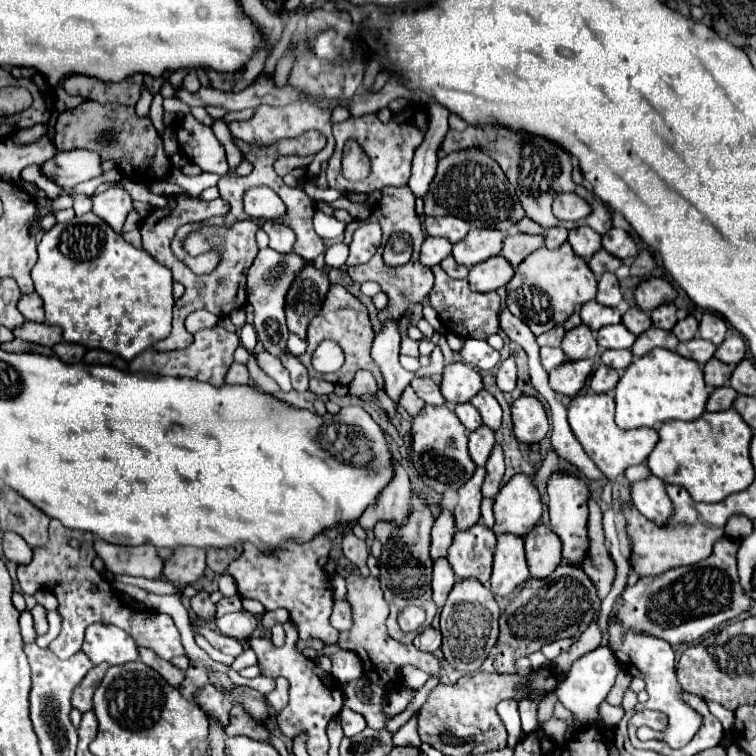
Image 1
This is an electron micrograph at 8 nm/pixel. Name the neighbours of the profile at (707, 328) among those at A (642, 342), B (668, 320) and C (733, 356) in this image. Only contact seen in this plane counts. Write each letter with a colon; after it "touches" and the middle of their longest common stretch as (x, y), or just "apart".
A: apart
B: apart
C: touches (724, 339)

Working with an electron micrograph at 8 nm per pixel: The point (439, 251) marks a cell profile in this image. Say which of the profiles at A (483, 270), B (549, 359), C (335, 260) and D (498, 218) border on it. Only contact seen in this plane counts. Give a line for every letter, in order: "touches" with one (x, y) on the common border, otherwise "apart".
A: apart
B: apart
C: apart
D: apart

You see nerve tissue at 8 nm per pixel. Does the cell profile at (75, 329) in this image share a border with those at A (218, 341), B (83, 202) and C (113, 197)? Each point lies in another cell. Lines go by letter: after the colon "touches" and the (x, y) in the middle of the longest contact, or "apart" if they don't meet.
A: touches (140, 353)
B: touches (82, 214)
C: touches (105, 222)

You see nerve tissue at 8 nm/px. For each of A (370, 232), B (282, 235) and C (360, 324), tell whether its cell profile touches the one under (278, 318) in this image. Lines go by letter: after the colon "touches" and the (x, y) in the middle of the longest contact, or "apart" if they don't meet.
A: apart
B: touches (280, 252)
C: touches (303, 365)

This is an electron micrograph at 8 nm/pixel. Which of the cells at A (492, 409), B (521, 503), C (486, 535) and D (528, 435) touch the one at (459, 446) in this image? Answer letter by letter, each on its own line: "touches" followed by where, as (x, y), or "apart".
A: apart
B: apart
C: apart
D: apart

